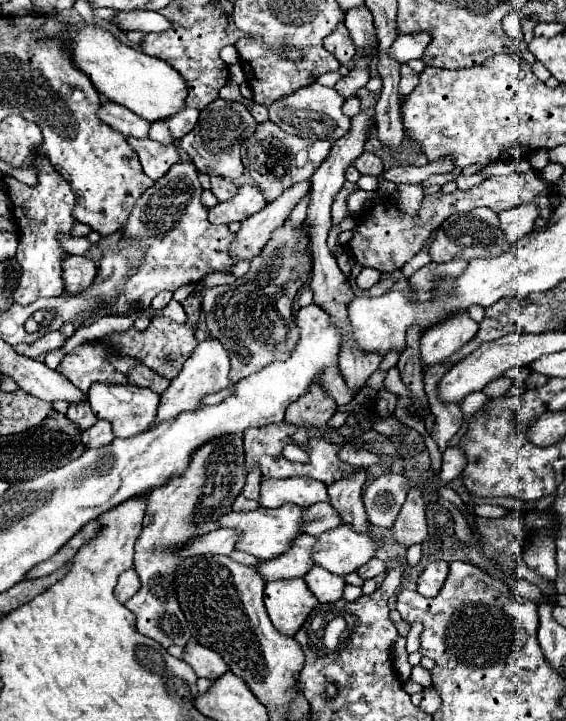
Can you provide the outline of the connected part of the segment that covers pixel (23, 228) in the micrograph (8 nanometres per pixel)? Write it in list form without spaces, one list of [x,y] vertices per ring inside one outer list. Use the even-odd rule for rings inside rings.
[[[37,156],[37,186],[29,188],[15,178],[5,176],[5,188],[7,196],[13,202],[13,216],[15,224],[19,228],[19,248],[17,248],[17,262],[21,266],[21,278],[19,286],[13,294],[13,300],[17,304],[31,304],[43,296],[61,296],[63,294],[63,280],[61,280],[61,260],[65,250],[57,244],[57,234],[69,234],[75,218],[71,216],[71,210],[75,206],[75,194],[65,182],[61,174],[51,166],[47,156]]]

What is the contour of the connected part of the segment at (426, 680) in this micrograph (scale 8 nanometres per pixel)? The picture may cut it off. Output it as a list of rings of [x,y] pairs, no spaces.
[[[413,666],[411,680],[417,682],[417,684],[421,684],[423,688],[429,688],[429,686],[431,686],[431,674],[429,674],[429,670],[425,670],[423,666]]]

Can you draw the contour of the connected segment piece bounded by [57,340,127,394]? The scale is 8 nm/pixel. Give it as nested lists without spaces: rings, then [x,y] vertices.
[[[95,340],[75,346],[63,362],[57,366],[57,372],[63,374],[73,386],[87,394],[93,382],[109,382],[109,384],[125,384],[125,374],[117,372],[109,362],[107,356],[111,354],[109,346]]]

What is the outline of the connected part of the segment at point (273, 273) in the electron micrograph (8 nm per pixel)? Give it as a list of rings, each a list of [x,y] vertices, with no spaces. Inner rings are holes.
[[[285,220],[285,224],[279,230],[275,230],[275,234],[271,234],[271,240],[261,250],[261,254],[251,260],[251,268],[247,270],[247,274],[237,278],[237,282],[215,288],[207,288],[201,284],[195,286],[195,290],[203,294],[205,322],[211,336],[223,342],[223,346],[227,346],[231,358],[231,372],[229,372],[231,382],[239,382],[259,372],[269,362],[283,360],[287,358],[287,354],[291,354],[295,342],[299,340],[299,328],[295,326],[293,320],[293,302],[309,278],[311,278],[311,254],[307,254],[307,238],[303,238],[303,226],[293,228],[291,222]]]

